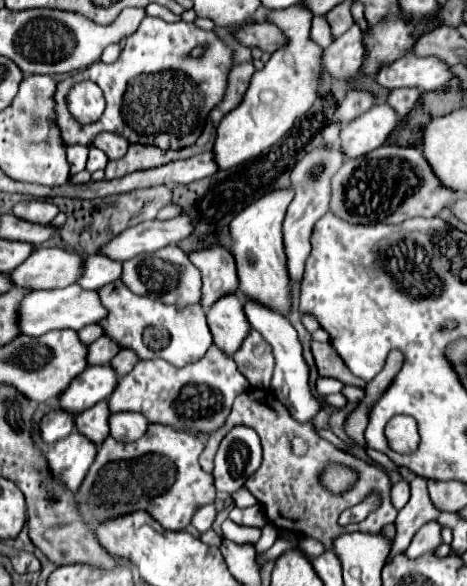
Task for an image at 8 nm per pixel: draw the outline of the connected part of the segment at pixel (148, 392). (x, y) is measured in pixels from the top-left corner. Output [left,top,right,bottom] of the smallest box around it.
[108,346,248,436]

